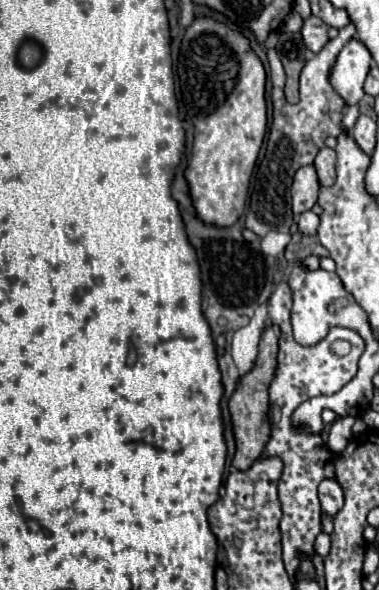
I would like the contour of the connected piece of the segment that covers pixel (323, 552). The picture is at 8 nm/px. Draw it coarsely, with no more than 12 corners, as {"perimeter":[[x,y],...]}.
{"perimeter":[[321,532],[315,540],[315,552],[327,556],[331,548],[329,534]]}

